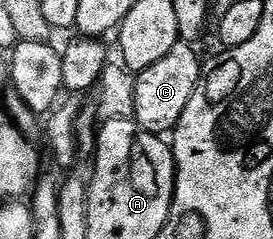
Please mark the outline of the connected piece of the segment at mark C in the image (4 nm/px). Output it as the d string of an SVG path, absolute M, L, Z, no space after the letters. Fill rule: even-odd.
M180 41L172 49L172 53L168 53L168 57L156 61L156 65L148 69L137 72L134 85L136 105L133 118L145 131L150 131L159 137L173 132L184 109L188 109L188 101L204 74L204 63L198 60L198 55L194 50L191 44Z

